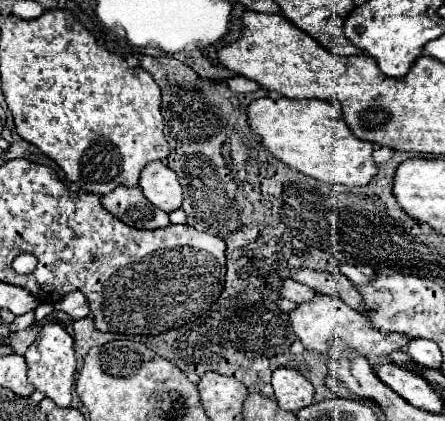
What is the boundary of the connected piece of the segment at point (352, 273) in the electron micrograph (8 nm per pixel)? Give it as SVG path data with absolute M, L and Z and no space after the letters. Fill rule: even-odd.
M342 263L340 265L340 271L343 275L348 277L356 285L362 285L368 282L368 277L361 273L353 265L348 265L348 263Z

